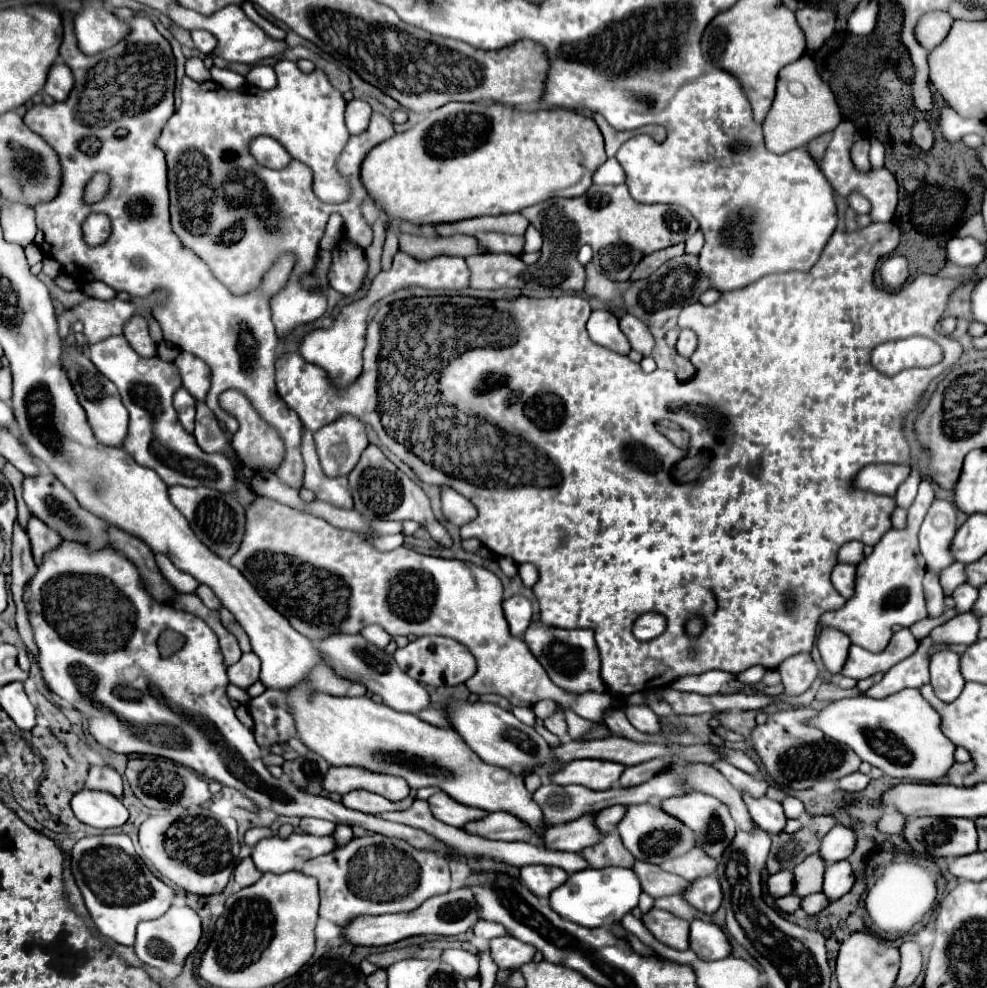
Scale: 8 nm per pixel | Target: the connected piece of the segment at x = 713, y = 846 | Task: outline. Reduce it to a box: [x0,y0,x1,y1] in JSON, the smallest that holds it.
[660,793,736,859]

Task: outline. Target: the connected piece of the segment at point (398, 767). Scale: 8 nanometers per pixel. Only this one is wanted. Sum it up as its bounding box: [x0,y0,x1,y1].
[286,681,548,837]

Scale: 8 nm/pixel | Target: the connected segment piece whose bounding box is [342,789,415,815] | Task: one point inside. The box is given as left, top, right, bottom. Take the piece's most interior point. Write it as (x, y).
(364, 801)

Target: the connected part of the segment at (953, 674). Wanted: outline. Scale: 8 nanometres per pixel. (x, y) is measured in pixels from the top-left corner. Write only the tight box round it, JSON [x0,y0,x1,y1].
[930,649,966,701]

